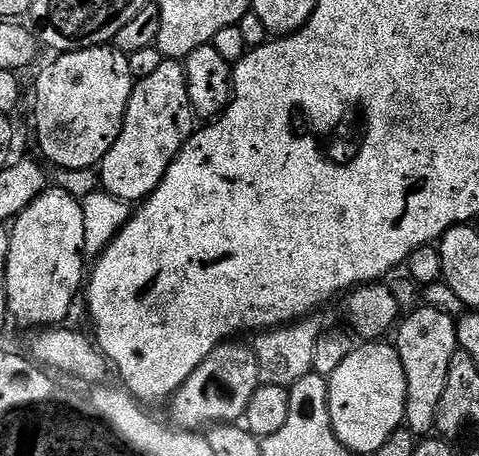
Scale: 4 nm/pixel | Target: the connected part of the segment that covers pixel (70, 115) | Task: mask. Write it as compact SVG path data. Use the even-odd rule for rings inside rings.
M106 44L86 50L61 52L54 58L57 59L50 66L43 67L37 78L37 107L33 110L33 118L37 121L37 142L42 152L54 162L54 167L71 170L100 167L115 140L119 140L129 97L135 85L129 55L120 54L112 45Z

